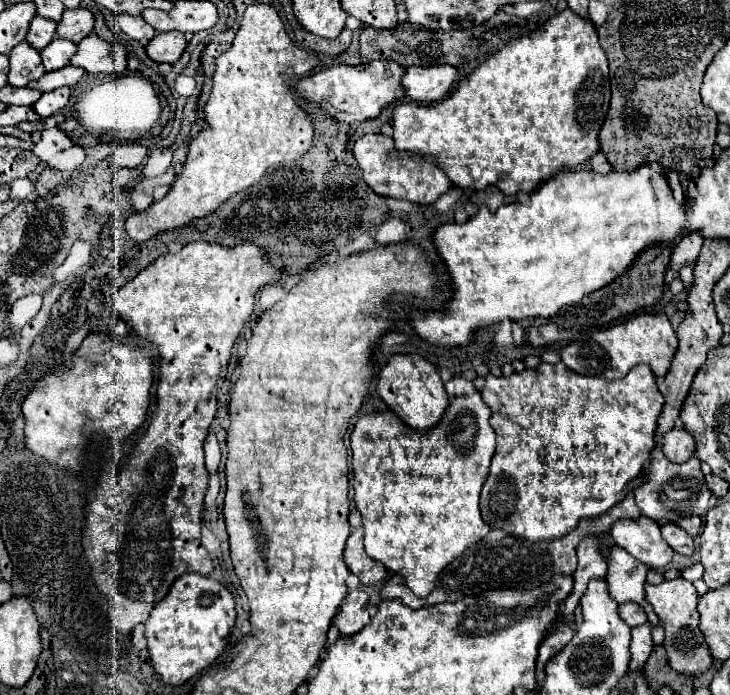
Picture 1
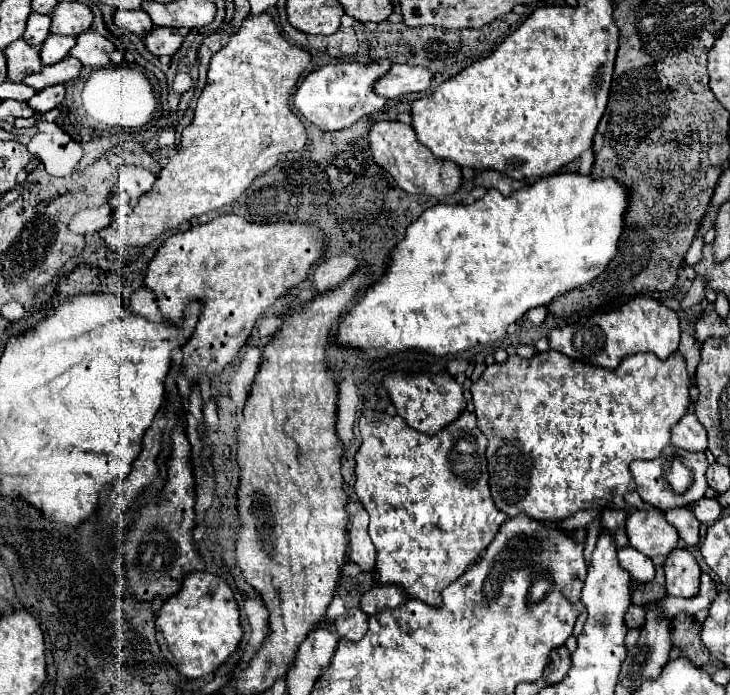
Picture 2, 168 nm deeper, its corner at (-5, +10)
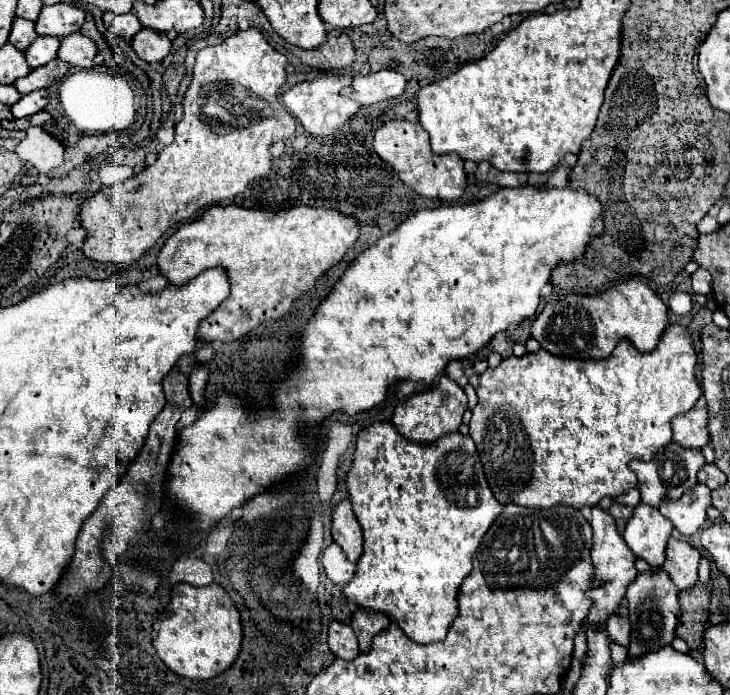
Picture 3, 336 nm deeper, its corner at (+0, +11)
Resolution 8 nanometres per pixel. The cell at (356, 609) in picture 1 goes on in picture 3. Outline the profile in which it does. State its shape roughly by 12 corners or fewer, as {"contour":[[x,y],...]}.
{"contour":[[330,623],[328,647],[338,659],[360,653],[350,625]]}

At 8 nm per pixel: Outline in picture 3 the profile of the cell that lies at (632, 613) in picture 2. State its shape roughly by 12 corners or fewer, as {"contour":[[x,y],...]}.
{"contour":[[622,615],[606,619],[612,643],[628,647],[630,621]]}

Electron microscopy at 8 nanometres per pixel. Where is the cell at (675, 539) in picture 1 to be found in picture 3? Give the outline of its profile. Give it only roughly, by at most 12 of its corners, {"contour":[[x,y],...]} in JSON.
{"contour":[[702,483],[658,509],[690,537],[706,521],[710,489]]}

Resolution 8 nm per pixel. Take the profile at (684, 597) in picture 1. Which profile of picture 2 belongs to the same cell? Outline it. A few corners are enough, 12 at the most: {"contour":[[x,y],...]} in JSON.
{"contour":[[675,548],[665,562],[667,594],[699,594],[695,558]]}

